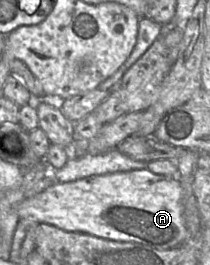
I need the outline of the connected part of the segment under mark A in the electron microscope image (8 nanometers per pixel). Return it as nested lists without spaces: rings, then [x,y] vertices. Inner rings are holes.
[[[146,168],[94,175],[65,183],[54,182],[44,191],[21,201],[16,206],[16,213],[19,218],[51,224],[65,231],[86,233],[120,242],[136,242],[157,249],[174,248],[187,239],[180,181],[176,177],[154,174]]]

